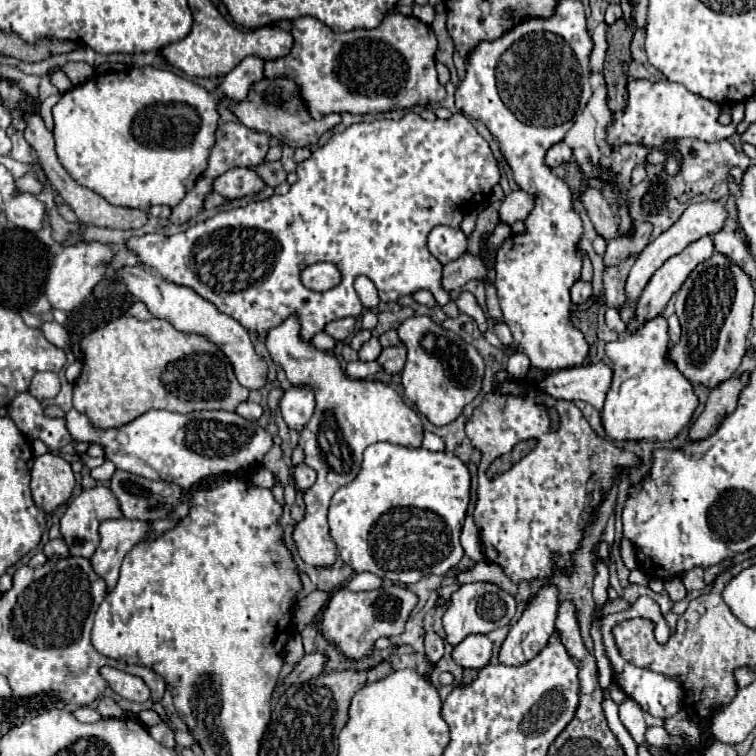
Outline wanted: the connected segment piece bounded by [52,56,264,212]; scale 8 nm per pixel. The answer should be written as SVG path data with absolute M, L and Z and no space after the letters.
M246 56L234 70L230 70L214 94L202 86L170 72L152 66L96 74L80 86L64 92L60 102L52 108L54 114L54 138L60 164L70 176L106 198L114 206L138 208L148 212L150 206L162 204L174 208L190 192L198 176L208 166L208 156L214 146L214 132L218 122L216 104L218 98L240 102L246 98L248 88L264 78L264 60L258 56Z

